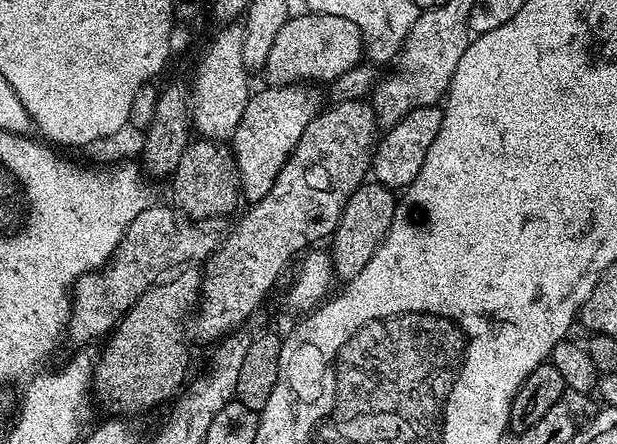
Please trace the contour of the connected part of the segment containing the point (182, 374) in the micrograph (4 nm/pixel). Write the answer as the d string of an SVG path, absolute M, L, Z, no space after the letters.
M184 268L179 272L173 273L171 277L167 280L161 280L156 283L155 286L151 286L145 294L139 298L133 304L130 309L128 309L128 313L124 315L123 318L120 319L119 322L116 323L114 329L111 331L110 337L107 339L108 347L105 348L104 351L100 354L100 359L97 357L94 362L94 390L100 393L100 398L104 402L109 402L110 405L113 406L113 411L123 412L125 415L128 414L136 414L139 410L144 410L147 406L160 406L163 402L171 403L173 399L177 397L181 393L182 387L185 385L186 379L189 377L188 374L188 346L184 343L184 333L188 330L188 316L192 310L197 307L198 304L198 274L192 268Z

